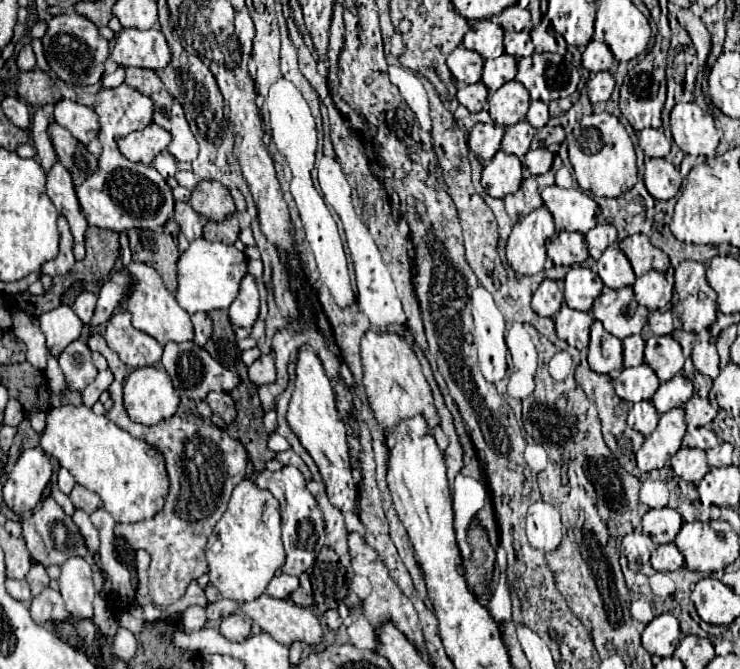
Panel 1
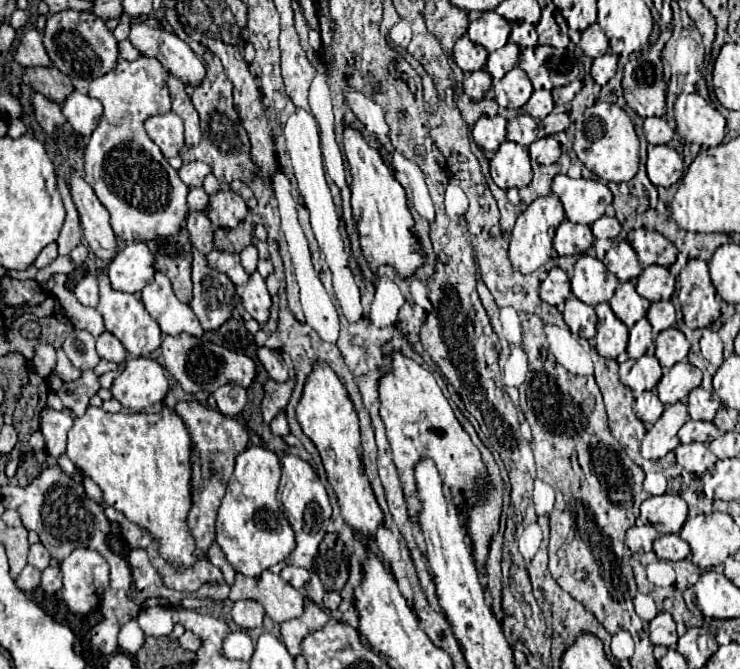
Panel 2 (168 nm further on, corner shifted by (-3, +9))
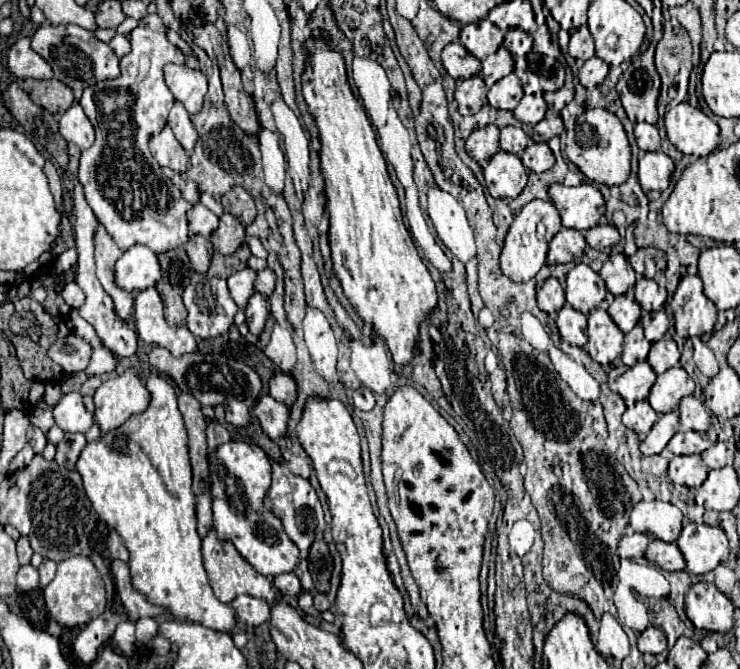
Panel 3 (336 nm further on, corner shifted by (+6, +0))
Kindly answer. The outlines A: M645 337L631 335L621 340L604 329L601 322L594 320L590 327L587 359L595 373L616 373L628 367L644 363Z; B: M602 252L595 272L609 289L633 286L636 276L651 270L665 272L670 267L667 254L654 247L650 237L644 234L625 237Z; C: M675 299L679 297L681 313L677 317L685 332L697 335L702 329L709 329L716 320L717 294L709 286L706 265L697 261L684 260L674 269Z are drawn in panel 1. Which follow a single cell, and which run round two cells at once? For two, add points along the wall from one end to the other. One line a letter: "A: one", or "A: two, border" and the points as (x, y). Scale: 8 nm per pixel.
A: two, border (622, 340), (621, 347), (624, 367)
B: two, border (618, 242), (617, 246), (625, 255), (636, 275)
C: one

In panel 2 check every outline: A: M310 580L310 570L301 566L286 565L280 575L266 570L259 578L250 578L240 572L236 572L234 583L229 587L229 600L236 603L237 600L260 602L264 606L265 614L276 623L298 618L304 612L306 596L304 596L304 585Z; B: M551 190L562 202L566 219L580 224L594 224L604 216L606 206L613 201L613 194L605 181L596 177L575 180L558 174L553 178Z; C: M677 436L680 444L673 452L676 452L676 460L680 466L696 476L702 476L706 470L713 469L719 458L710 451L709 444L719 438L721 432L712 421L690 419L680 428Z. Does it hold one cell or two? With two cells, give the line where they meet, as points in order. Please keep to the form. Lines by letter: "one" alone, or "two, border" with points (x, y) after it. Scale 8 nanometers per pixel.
A: two, border (279, 576), (290, 585), (301, 591)
B: one
C: two, border (680, 443), (699, 441), (708, 445)

